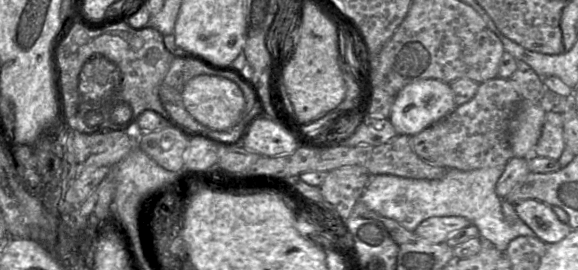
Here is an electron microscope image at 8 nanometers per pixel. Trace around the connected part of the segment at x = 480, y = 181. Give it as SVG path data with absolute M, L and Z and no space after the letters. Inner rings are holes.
M503 165L487 167L482 169L461 171L449 169L446 175L437 180L404 178L391 174L371 175L360 200L372 211L393 219L409 231L415 231L418 225L430 217L462 216L475 225L480 232L484 242L493 245L504 253L508 244L518 236L536 236L534 231L521 219L515 222L508 222L503 215L501 198L495 191L496 183L504 171Z

